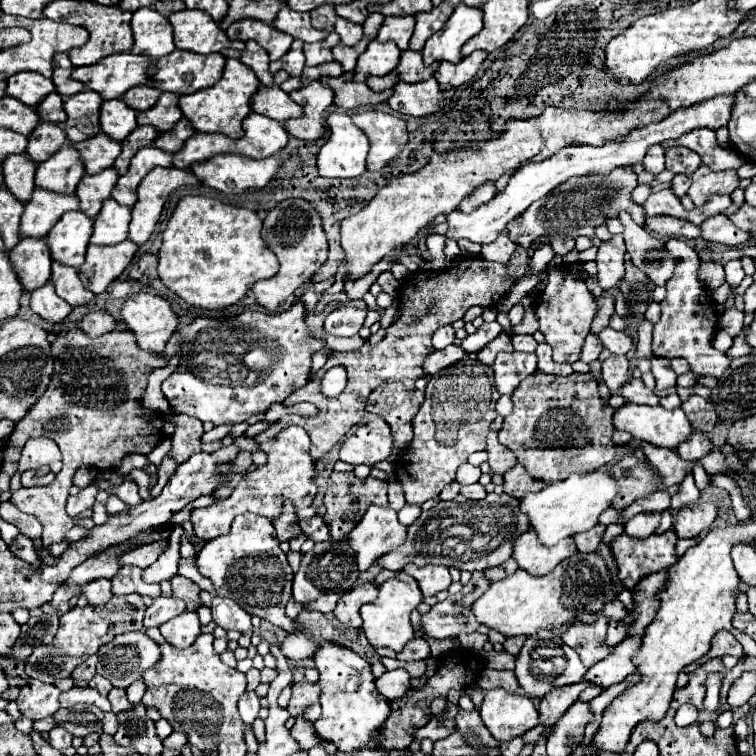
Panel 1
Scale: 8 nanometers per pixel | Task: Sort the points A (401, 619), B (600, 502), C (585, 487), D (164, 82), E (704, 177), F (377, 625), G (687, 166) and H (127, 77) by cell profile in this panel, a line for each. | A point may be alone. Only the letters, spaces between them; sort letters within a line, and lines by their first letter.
A F
B C
D H
E
G

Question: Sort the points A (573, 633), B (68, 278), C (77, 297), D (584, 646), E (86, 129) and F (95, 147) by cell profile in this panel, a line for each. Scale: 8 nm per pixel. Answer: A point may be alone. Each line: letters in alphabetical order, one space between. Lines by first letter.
A D
B C
E
F

